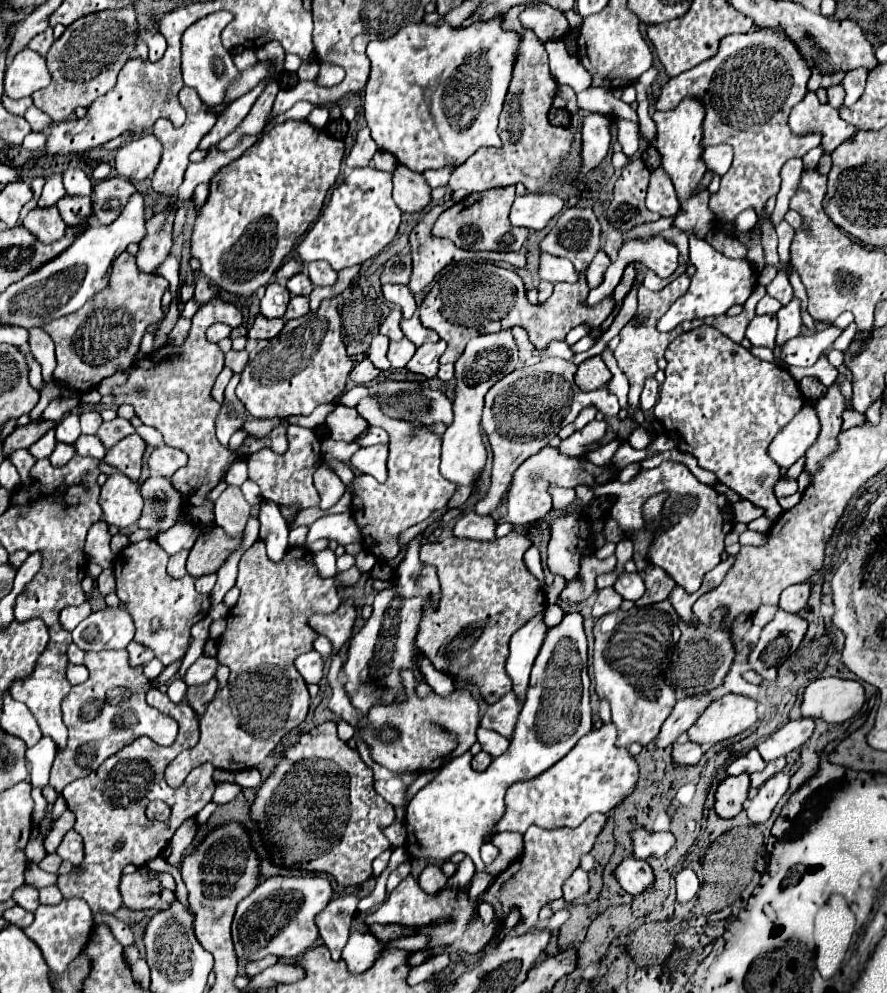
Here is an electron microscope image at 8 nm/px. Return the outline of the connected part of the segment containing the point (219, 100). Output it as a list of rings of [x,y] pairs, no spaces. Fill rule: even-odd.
[[[228,11],[210,13],[202,19],[198,19],[190,29],[186,29],[182,37],[182,75],[184,85],[198,91],[200,99],[210,107],[220,107],[226,101],[226,91],[234,79],[240,77],[240,71],[234,65],[232,55],[222,47],[220,43],[220,29],[226,25],[226,21],[232,21],[232,15]],[[220,23],[220,27],[216,27]]]

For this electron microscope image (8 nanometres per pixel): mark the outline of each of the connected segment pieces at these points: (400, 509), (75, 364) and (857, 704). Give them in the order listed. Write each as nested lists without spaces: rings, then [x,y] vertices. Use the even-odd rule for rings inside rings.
[[[376,397],[362,399],[356,405],[358,413],[366,419],[371,426],[382,427],[390,435],[390,455],[388,455],[388,481],[378,483],[372,477],[360,475],[356,477],[356,489],[354,489],[354,507],[352,515],[358,521],[362,535],[364,535],[364,547],[374,553],[378,559],[394,559],[400,551],[400,545],[396,541],[398,533],[404,529],[426,521],[434,511],[440,511],[448,505],[450,497],[454,495],[454,485],[440,475],[439,464],[441,455],[441,438],[430,435],[428,431],[422,431],[422,435],[414,435],[410,439],[410,427],[412,423],[392,419],[382,409]],[[356,495],[360,499],[360,513],[356,511]]]
[[[122,253],[112,263],[110,287],[102,295],[96,295],[86,307],[82,307],[82,311],[60,317],[44,327],[56,343],[58,367],[54,375],[86,393],[102,379],[132,365],[144,331],[152,323],[160,323],[164,317],[160,301],[168,287],[170,285],[162,275],[146,275],[138,271],[136,257]]]
[[[820,677],[804,691],[802,717],[844,723],[864,709],[864,687],[858,681],[840,677]]]

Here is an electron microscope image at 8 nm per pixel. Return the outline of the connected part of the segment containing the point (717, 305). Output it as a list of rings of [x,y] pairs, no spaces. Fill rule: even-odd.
[[[689,235],[689,257],[696,267],[690,289],[658,321],[660,332],[671,331],[682,321],[724,315],[732,305],[746,303],[746,299],[752,295],[752,291],[758,283],[758,275],[756,275],[756,269],[752,267],[752,263],[748,263],[746,259],[724,257],[710,243],[704,239],[698,239],[695,235]]]

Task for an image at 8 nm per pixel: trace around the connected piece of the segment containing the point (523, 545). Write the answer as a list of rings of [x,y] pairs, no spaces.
[[[512,531],[492,543],[448,537],[438,543],[424,543],[420,549],[420,559],[438,567],[442,599],[438,609],[429,610],[427,615],[424,611],[418,649],[436,671],[476,685],[488,705],[512,689],[504,673],[510,637],[546,609],[546,595],[522,561],[530,547],[532,541],[526,535]]]

